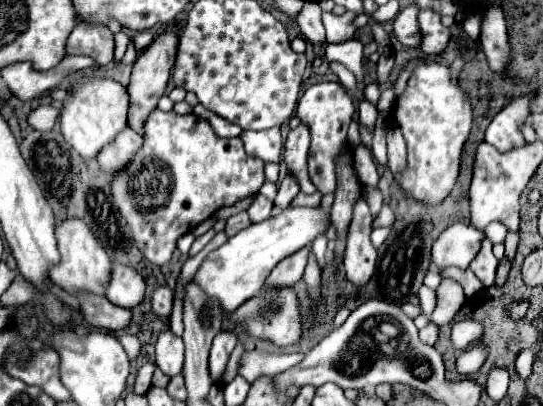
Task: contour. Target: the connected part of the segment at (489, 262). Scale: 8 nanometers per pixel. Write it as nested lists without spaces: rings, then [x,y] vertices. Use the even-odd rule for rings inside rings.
[[[487,238],[487,240],[483,240],[479,254],[475,256],[475,260],[473,260],[473,262],[471,262],[471,266],[469,266],[469,268],[475,272],[475,276],[477,276],[479,280],[483,280],[483,284],[485,284],[487,288],[489,288],[489,286],[493,286],[495,270],[497,270],[497,258],[493,256],[491,248],[493,248],[491,240],[489,240],[489,238]]]

